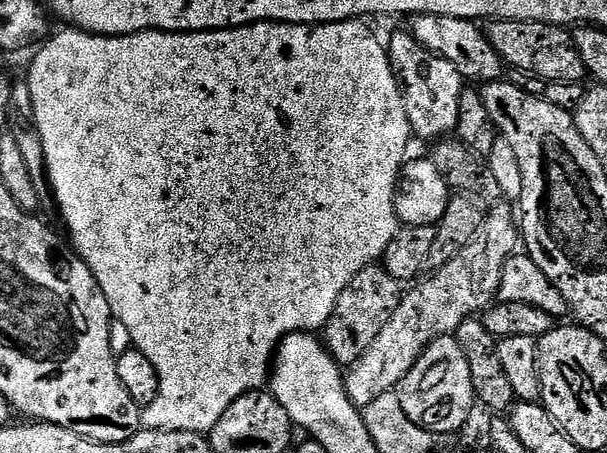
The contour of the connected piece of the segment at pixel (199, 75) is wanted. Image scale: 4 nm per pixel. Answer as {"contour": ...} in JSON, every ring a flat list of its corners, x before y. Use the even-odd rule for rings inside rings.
{"contour":[[358,19,337,21,327,25,285,25,283,21,258,21,255,25,239,25,233,29,207,29,205,33,165,33,159,29,145,29,139,33,119,37,95,37,92,33,83,33,81,29,66,27,63,28,63,33,56,34,35,55,34,62,30,65,30,78,26,81,27,87,30,88,30,109,34,112,32,129,42,144,44,177,50,180,54,201,62,212,62,221,70,232,71,243,74,244,73,252,82,258,82,262,97,278,102,294,110,304,111,314,116,318,117,324,119,321,126,328,126,333,130,336,129,344,144,354,158,373,158,392,154,395,154,401,141,410,142,429,209,434,210,430,216,427,220,415,228,411,233,401,246,393,261,390,267,384,268,372,271,370,278,342,283,341,290,333,321,330,334,310,336,299,340,299,340,291,348,287,348,283,357,273,362,269,371,268,383,256,385,249,400,230,400,222,394,212,394,192,403,162,408,157,406,148,409,147,410,141,412,142,412,134,408,118,404,115,398,80,389,63,387,46,382,41,378,42,362,25,365,24]]}

